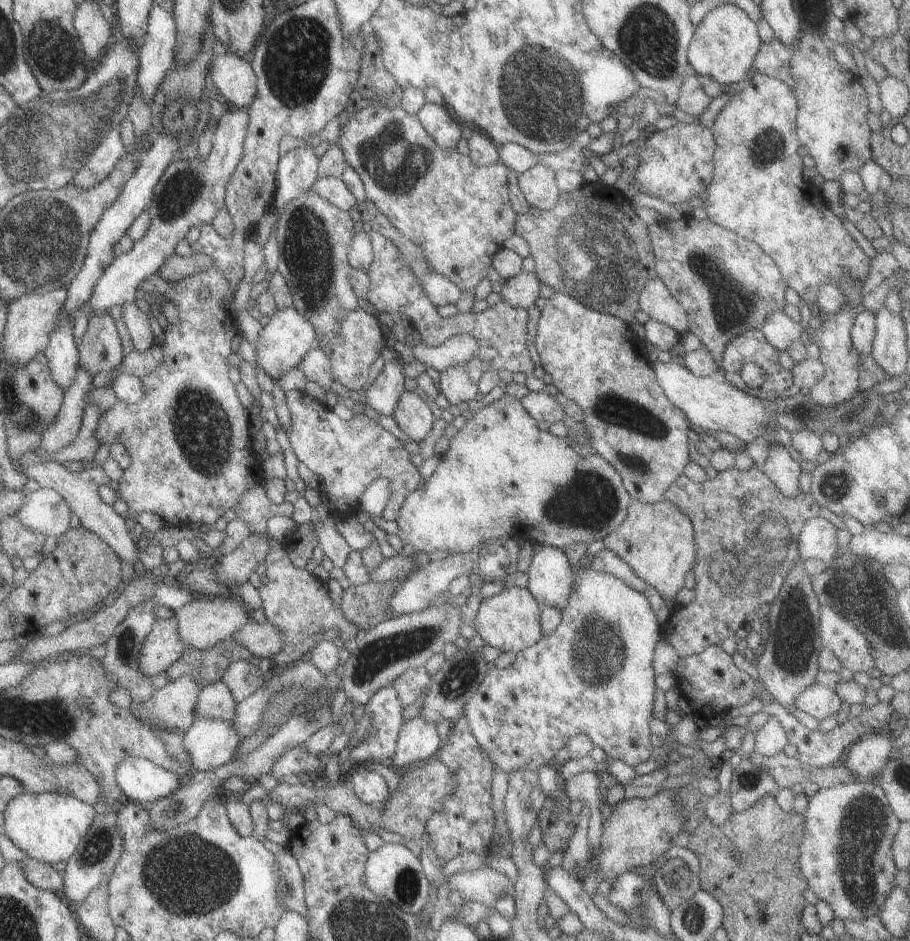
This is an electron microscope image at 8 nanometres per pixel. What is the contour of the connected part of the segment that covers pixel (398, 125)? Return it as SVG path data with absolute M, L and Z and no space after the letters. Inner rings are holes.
M368 106L350 116L346 124L332 119L316 138L342 149L346 162L362 178L367 199L398 232L402 232L402 236L418 244L424 264L428 264L430 270L446 276L461 292L475 292L480 280L488 276L494 254L504 247L510 236L516 234L516 213L510 202L509 190L511 169L500 160L490 166L477 166L469 155L460 154L456 149L440 148L428 136L416 114L408 114L399 106Z

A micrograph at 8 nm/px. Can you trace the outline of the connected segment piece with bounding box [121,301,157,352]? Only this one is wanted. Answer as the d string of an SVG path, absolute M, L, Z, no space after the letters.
M123 301L121 306L121 320L130 334L133 348L138 350L138 352L150 350L156 344L157 338L152 333L148 317L138 308L134 301Z

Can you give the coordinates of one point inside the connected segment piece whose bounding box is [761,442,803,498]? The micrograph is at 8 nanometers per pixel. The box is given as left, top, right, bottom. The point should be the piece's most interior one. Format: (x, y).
(781, 468)

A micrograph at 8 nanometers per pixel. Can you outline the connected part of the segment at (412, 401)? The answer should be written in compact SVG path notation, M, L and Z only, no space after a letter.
M405 390L394 408L392 416L409 441L420 442L432 430L435 418L424 397Z

